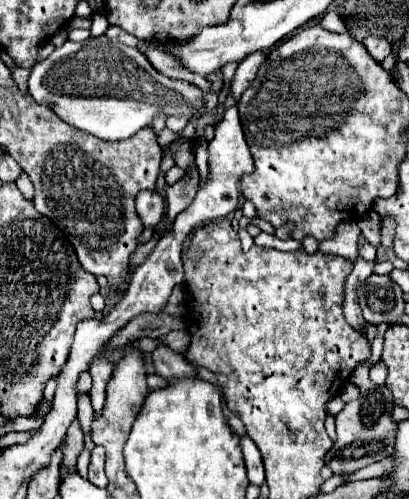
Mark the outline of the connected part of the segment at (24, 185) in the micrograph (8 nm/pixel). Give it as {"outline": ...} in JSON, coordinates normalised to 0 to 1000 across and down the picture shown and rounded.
{"outline":[[[54,345],[46,357],[39,363],[42,375],[49,385],[61,393],[61,397],[81,397],[83,393],[83,375],[71,355],[61,345]]]}

